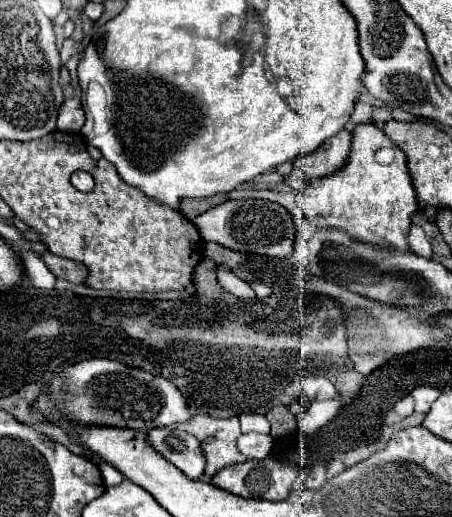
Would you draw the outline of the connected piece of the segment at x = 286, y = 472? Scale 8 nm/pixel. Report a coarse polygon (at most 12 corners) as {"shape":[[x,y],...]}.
{"shape":[[272,457],[220,469],[212,485],[238,497],[282,501],[299,467]]}

